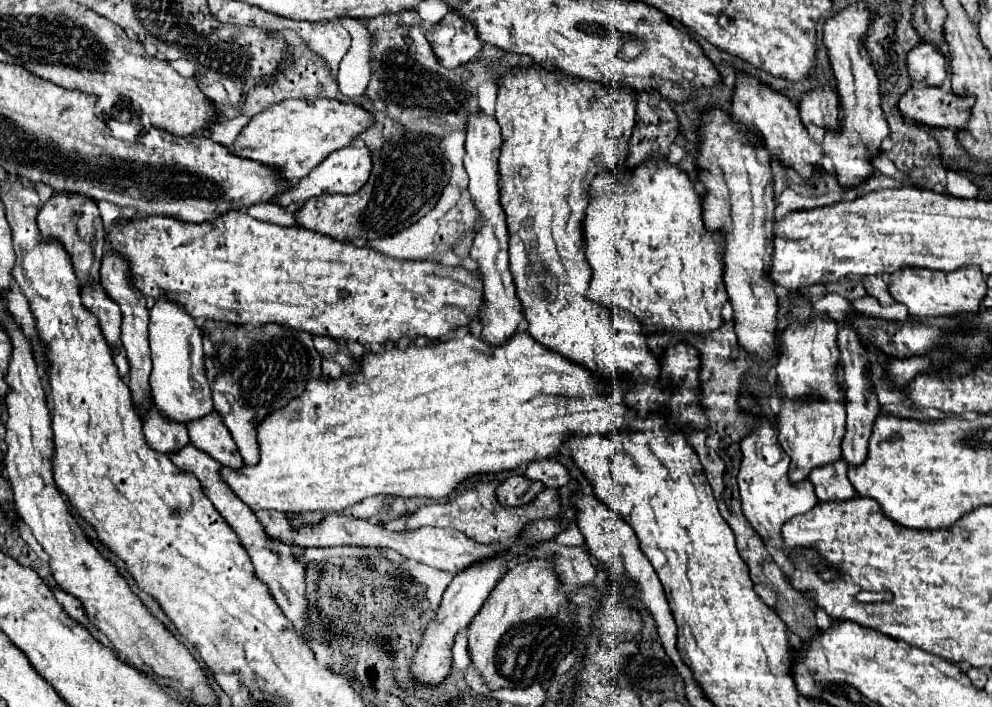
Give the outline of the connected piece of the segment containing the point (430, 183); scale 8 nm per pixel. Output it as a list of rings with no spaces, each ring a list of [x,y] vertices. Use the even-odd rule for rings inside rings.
[[[406,133],[388,141],[374,153],[372,175],[366,185],[354,195],[320,195],[308,199],[294,219],[304,229],[314,229],[336,241],[374,241],[394,235],[420,221],[434,209],[444,187],[450,181],[452,165],[440,149],[438,139],[426,139],[420,133]]]

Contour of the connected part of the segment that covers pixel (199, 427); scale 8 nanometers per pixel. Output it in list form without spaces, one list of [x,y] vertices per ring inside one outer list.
[[[212,411],[212,415],[204,415],[202,419],[194,419],[194,423],[188,423],[188,433],[190,433],[190,443],[206,451],[220,465],[232,469],[244,465],[228,427],[222,423],[216,411]]]

